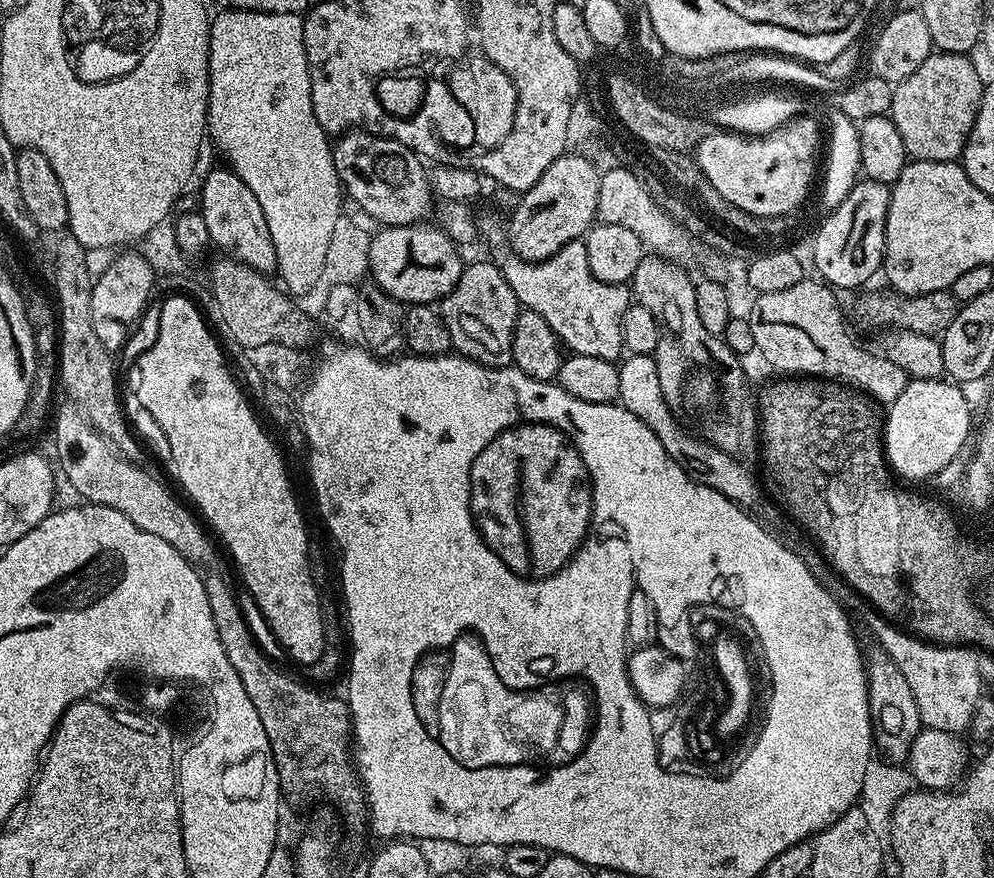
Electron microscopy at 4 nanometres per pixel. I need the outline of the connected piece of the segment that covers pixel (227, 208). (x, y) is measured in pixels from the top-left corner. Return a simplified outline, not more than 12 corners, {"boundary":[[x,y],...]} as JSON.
{"boundary":[[214,169],[198,210],[227,259],[275,273],[276,251],[250,186]]}

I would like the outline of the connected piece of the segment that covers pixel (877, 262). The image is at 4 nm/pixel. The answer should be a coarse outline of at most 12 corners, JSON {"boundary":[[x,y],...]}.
{"boundary":[[860,178],[812,240],[823,283],[881,271],[889,185]]}

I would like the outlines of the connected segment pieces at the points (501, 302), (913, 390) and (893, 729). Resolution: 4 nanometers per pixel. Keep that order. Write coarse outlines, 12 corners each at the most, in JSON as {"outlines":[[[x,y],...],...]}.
{"outlines":[[[488,258],[438,304],[453,349],[512,364],[521,310]],[[909,379],[883,421],[895,475],[931,481],[961,455],[959,383]],[[877,642],[863,647],[873,743],[907,761],[923,728],[900,668]]]}

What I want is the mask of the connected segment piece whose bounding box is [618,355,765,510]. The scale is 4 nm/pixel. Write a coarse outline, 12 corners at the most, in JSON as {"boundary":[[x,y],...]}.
{"boundary":[[655,355],[619,365],[619,403],[702,486],[745,510],[765,496],[743,459],[681,423]]}

